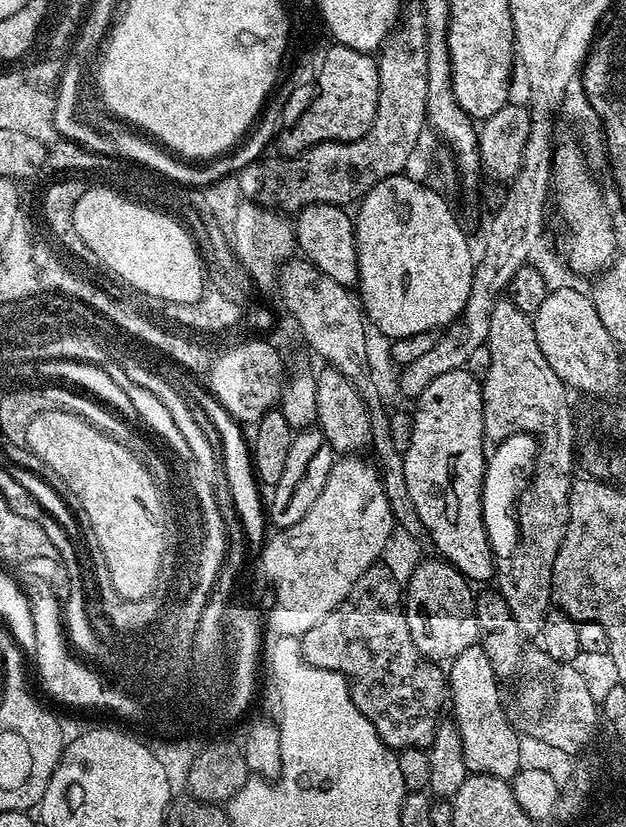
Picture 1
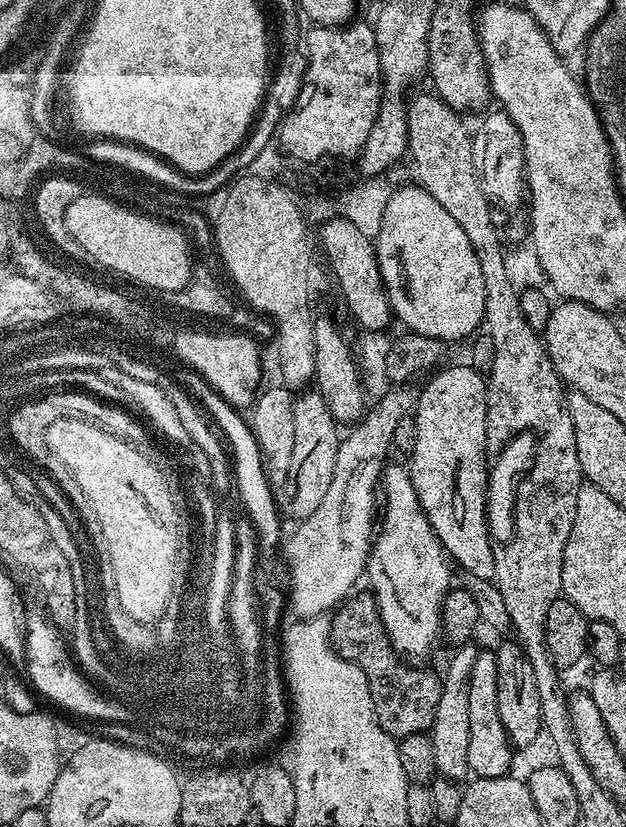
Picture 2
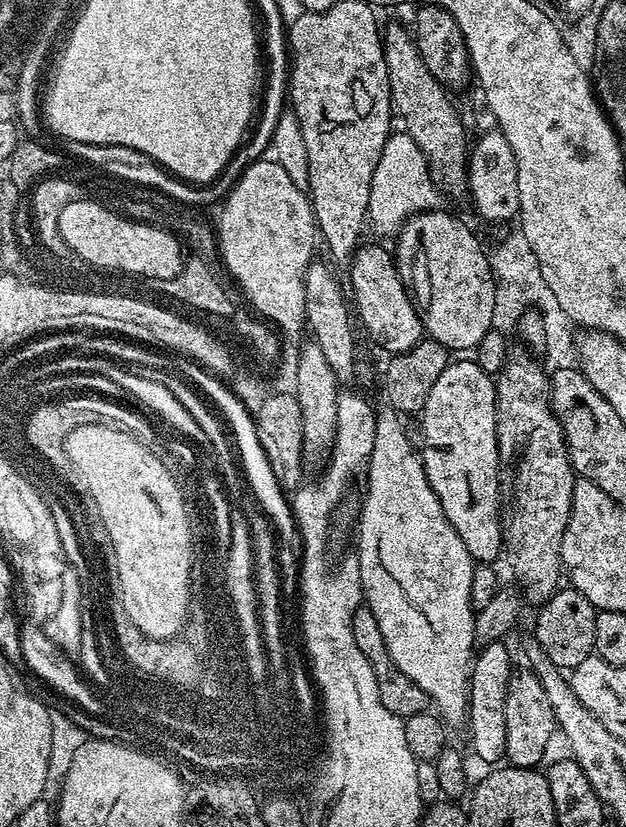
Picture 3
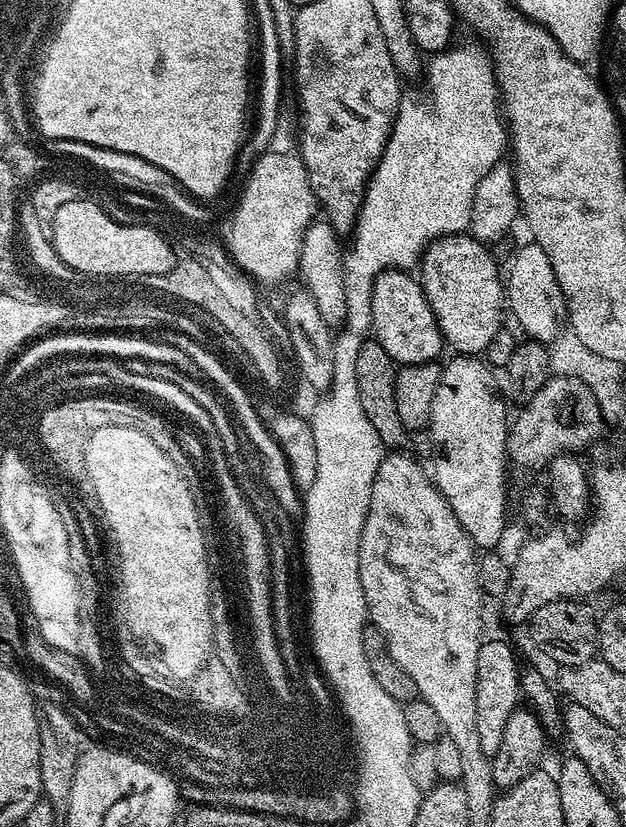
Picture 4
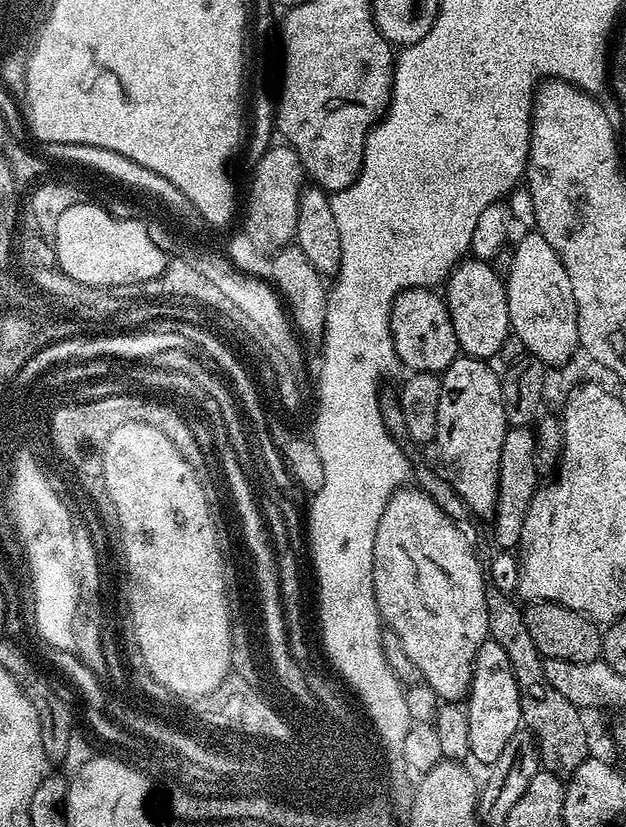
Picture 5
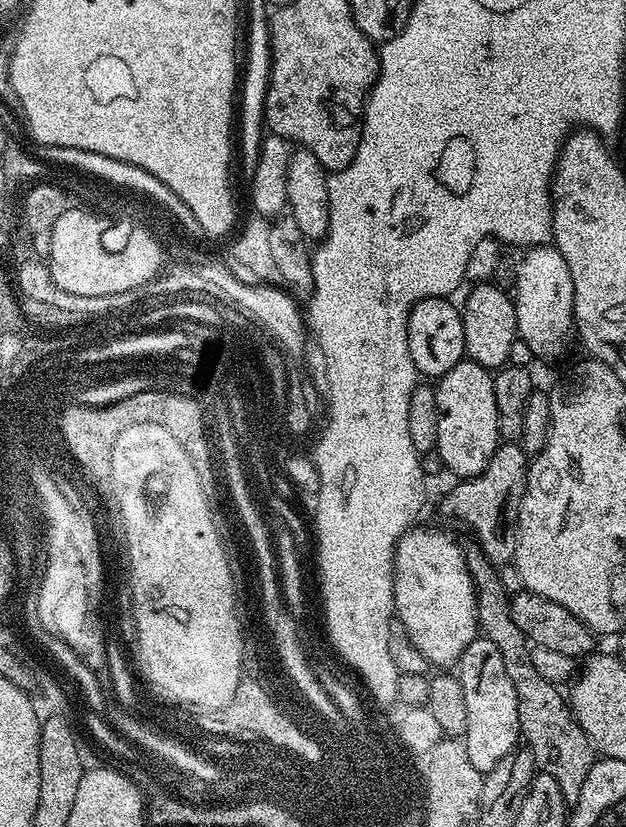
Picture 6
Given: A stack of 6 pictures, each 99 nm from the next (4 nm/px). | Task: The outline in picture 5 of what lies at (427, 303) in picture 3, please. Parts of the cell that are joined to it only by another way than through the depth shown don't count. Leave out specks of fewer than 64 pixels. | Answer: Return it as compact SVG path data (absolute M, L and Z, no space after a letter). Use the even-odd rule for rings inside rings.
M465 258L452 269L442 288L442 295L448 305L450 322L454 324L454 334L460 343L460 352L475 356L477 360L487 361L495 357L502 342L510 335L510 309L507 306L505 281L492 269L486 260Z

